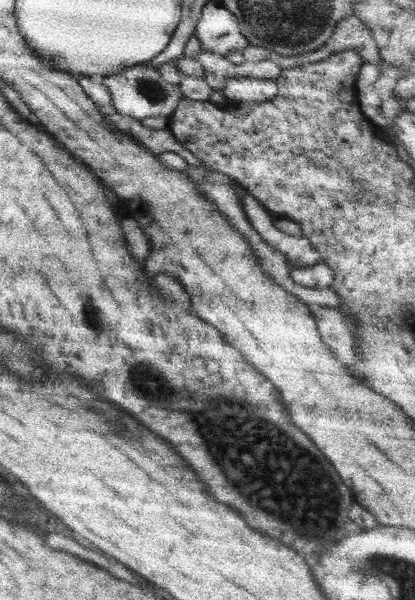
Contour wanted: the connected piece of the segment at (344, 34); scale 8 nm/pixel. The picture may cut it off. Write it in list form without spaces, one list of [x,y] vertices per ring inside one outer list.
[[[355,16],[346,17],[336,22],[336,28],[334,28],[332,36],[328,38],[328,42],[324,43],[324,45],[322,45],[322,47],[316,51],[310,51],[300,55],[294,55],[292,57],[284,57],[284,55],[280,55],[274,51],[268,51],[268,49],[265,49],[264,47],[255,47],[254,45],[249,45],[242,52],[244,60],[251,62],[272,60],[275,64],[280,66],[280,69],[288,69],[289,67],[294,68],[294,66],[302,66],[302,64],[316,63],[325,60],[326,58],[332,56],[332,54],[337,54],[338,52],[344,52],[346,50],[358,52],[366,64],[372,63],[372,65],[378,65],[378,63],[380,63],[380,67],[388,67],[386,62],[382,63],[382,58],[380,58],[379,54],[379,48],[377,47],[375,37],[372,35],[371,30],[368,29],[368,27],[366,27]]]

